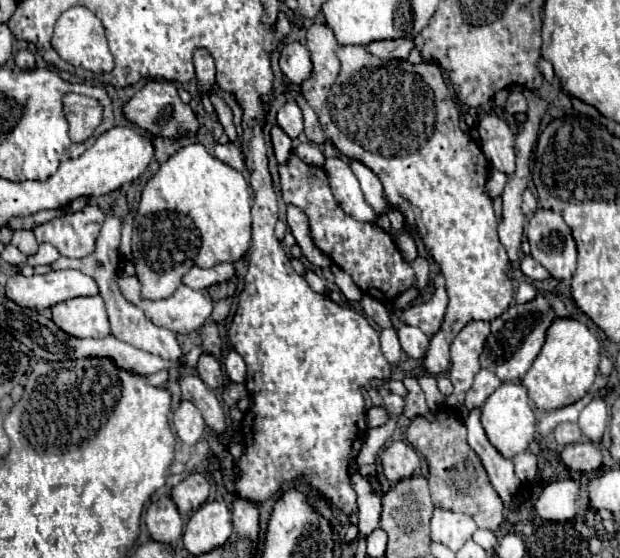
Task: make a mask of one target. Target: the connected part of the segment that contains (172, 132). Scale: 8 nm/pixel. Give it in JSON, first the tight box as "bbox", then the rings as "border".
{"bbox":[122,79,198,139],"border":[[[152,79],[148,81],[140,91],[136,91],[122,107],[124,115],[128,121],[132,121],[134,125],[146,129],[150,135],[156,135],[156,137],[170,137],[170,139],[176,139],[180,135],[196,135],[198,131],[198,121],[196,121],[196,115],[192,111],[190,105],[182,103],[180,97],[178,97],[178,91],[176,87],[170,83],[170,81],[164,81],[164,79]]]}

